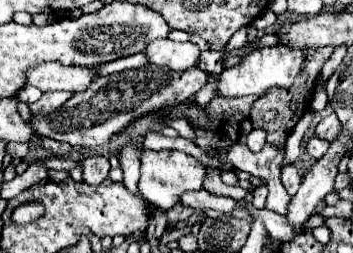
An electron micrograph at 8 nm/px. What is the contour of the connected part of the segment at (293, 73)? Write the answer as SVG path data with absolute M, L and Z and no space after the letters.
M286 44L276 46L264 46L264 48L252 48L248 54L242 56L238 64L232 68L224 68L220 76L216 76L216 96L222 98L238 98L238 96L264 96L270 88L290 88L294 84L294 78L302 72L306 64L306 56L310 54L308 48L290 48Z

